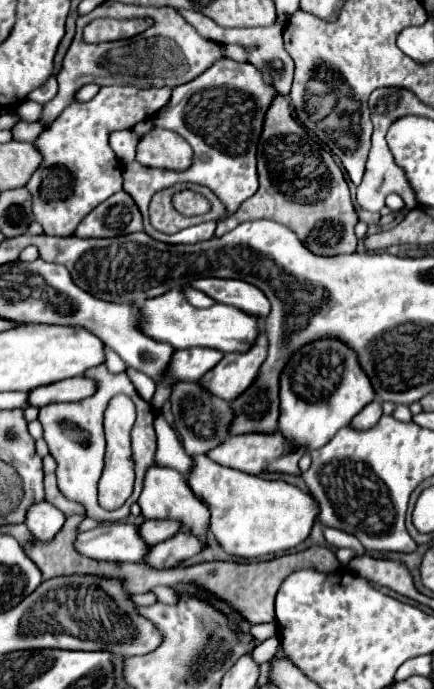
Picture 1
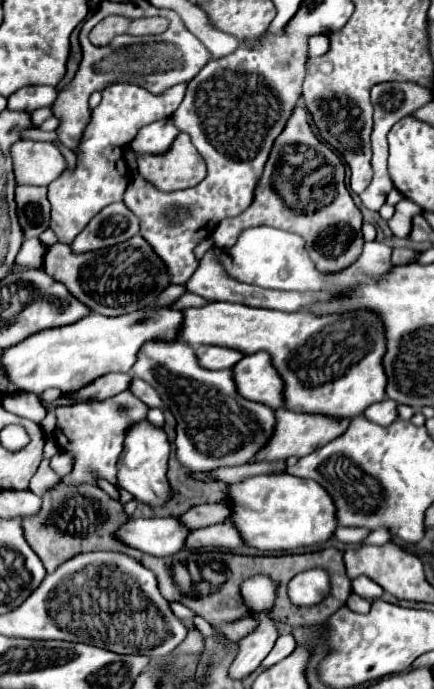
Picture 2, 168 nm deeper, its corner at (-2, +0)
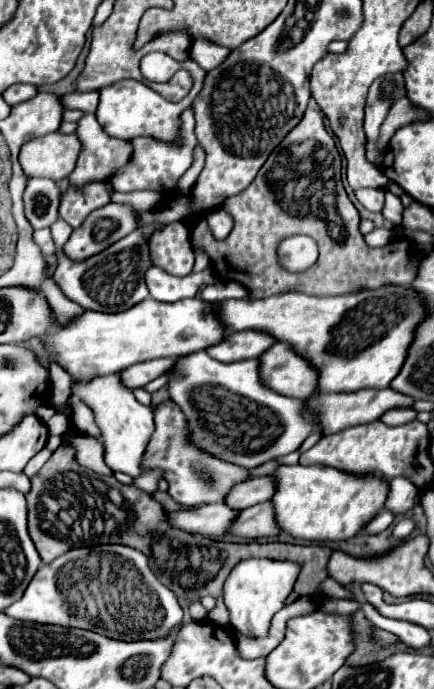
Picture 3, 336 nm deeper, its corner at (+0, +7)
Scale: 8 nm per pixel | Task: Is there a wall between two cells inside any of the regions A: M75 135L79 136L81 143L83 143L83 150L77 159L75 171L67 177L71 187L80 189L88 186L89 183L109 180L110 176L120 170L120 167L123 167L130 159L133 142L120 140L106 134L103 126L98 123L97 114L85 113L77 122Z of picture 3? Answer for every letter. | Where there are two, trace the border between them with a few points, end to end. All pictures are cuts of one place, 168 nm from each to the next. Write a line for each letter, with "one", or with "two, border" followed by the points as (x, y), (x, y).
A: one

